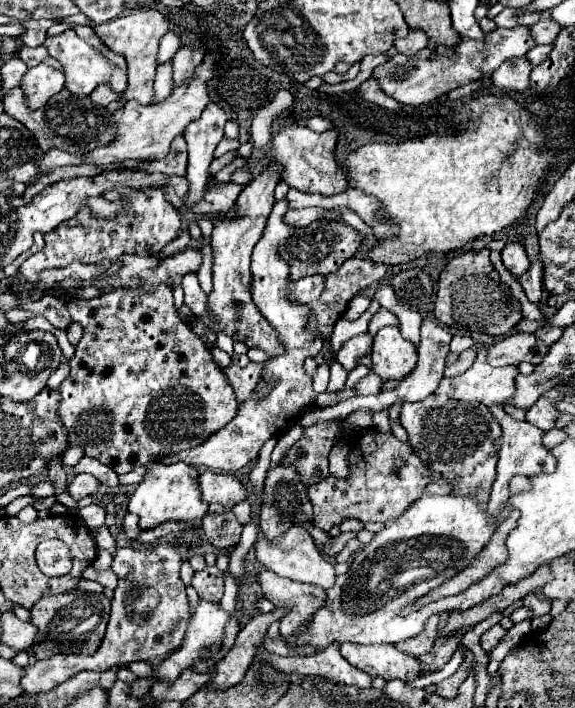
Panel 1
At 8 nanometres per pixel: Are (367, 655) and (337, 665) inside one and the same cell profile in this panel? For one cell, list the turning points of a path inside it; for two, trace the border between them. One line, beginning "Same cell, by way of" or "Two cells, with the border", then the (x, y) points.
Two cells, with the border (340, 643), (341, 656), (355, 668), (359, 668), (359, 670), (363, 670), (363, 672), (373, 677)

